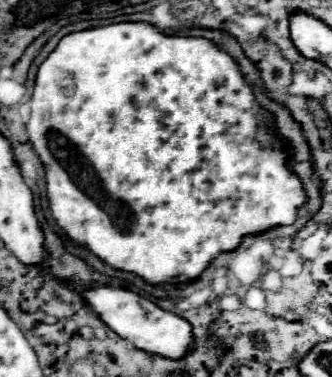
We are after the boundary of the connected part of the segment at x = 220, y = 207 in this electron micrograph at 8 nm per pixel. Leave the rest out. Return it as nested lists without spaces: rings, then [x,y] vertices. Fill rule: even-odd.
[[[144,22],[112,24],[64,36],[56,50],[42,62],[38,70],[30,108],[32,116],[26,128],[30,142],[34,144],[46,168],[46,190],[50,198],[50,210],[58,226],[68,234],[70,240],[82,242],[88,250],[92,250],[100,260],[104,260],[112,268],[134,272],[146,282],[172,282],[184,286],[198,278],[216,254],[224,250],[234,250],[244,236],[264,232],[278,224],[292,224],[302,210],[306,194],[299,177],[286,167],[284,150],[277,148],[279,136],[270,130],[270,121],[273,119],[265,112],[260,113],[258,117],[258,103],[252,89],[244,82],[236,62],[230,54],[214,46],[210,40],[164,36],[154,26]],[[258,123],[270,131],[270,148],[262,148],[269,144],[269,140],[256,140]]]

